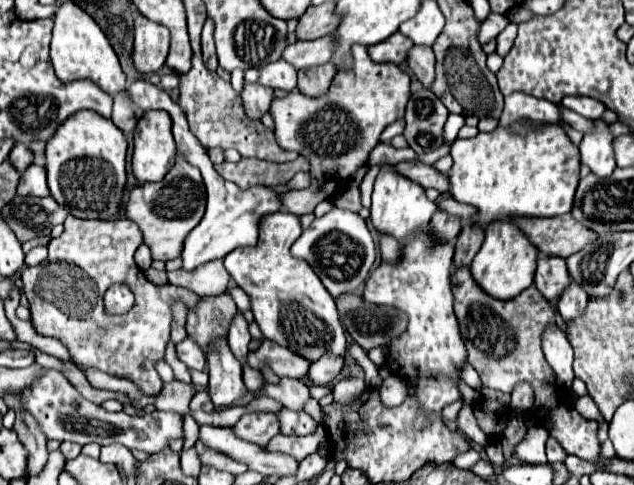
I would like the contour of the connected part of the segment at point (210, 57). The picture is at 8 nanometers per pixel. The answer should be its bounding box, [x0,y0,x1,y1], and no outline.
[202,17,218,71]

